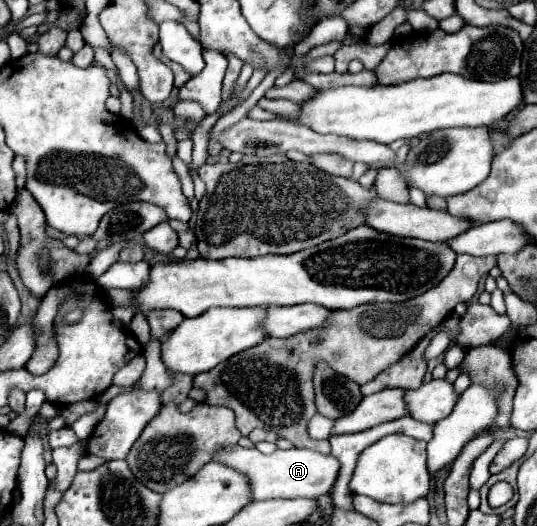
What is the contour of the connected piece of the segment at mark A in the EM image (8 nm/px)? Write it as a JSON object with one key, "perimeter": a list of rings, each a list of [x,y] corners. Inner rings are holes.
{"perimeter":[[[228,446],[220,448],[214,460],[224,462],[244,474],[248,474],[252,482],[254,500],[268,500],[268,498],[318,498],[328,494],[338,478],[340,462],[332,454],[320,454],[308,448],[290,448],[290,450],[276,450],[272,454],[262,454],[256,448],[242,448],[242,446]]]}

